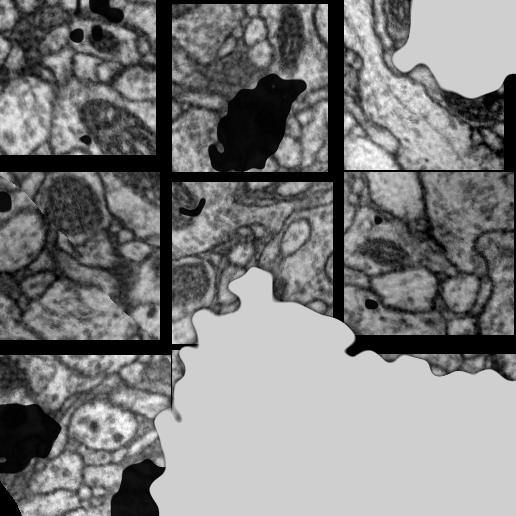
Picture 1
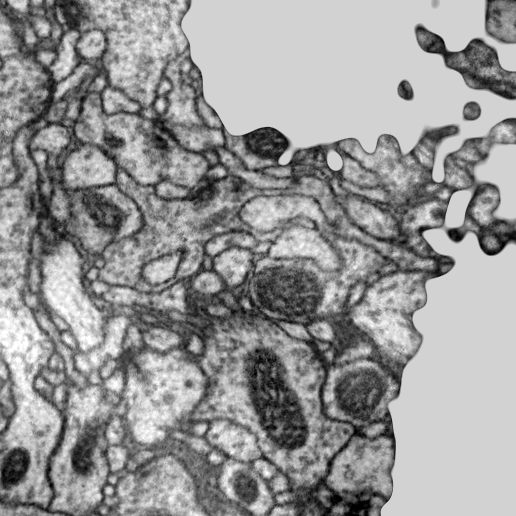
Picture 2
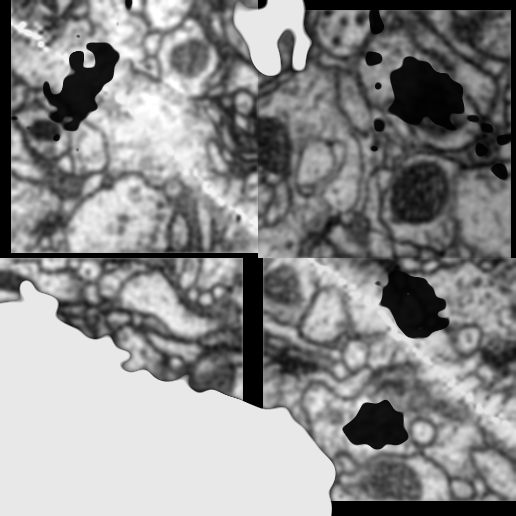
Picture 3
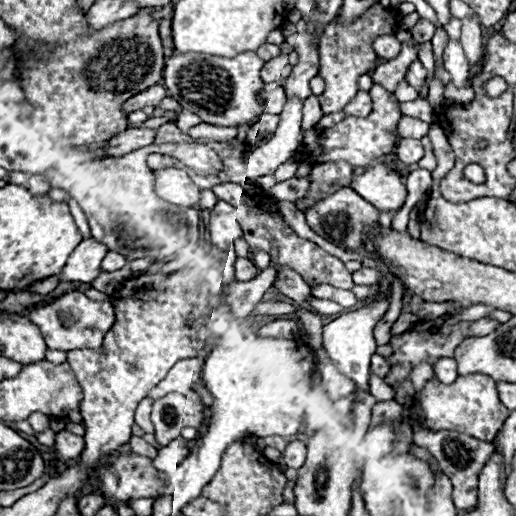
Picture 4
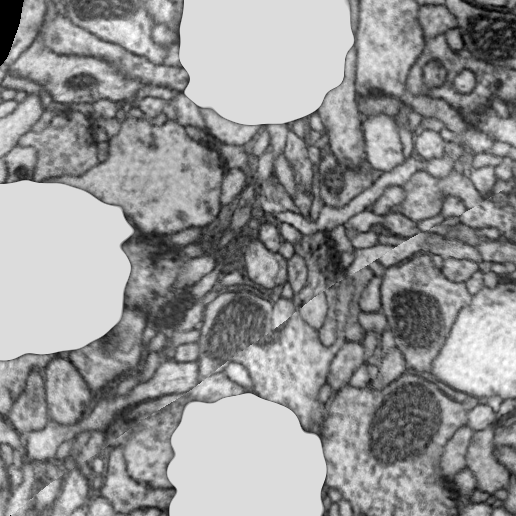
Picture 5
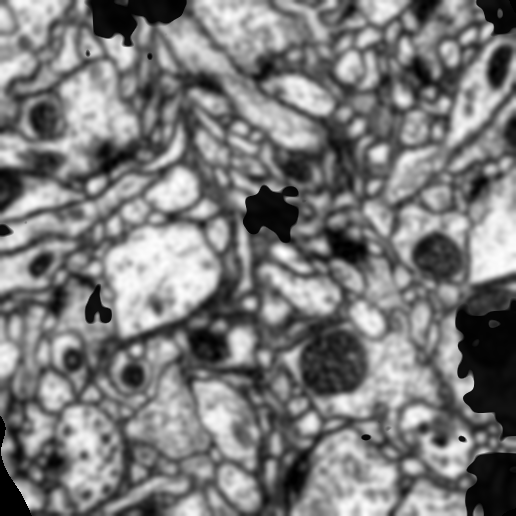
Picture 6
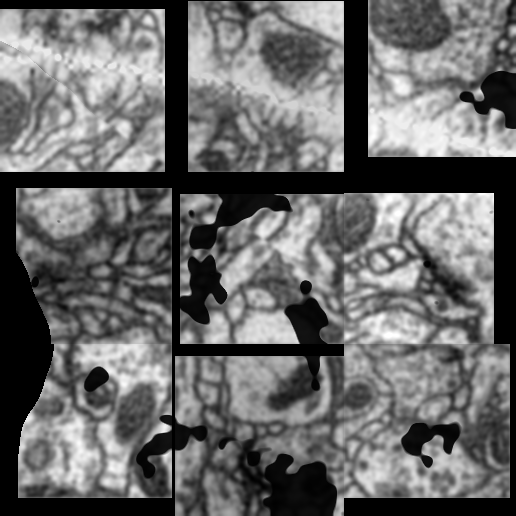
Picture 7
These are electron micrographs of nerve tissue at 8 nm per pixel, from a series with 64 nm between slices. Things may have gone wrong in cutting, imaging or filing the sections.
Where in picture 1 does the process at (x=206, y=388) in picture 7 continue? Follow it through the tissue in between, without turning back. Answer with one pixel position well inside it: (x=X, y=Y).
(x=259, y=54)

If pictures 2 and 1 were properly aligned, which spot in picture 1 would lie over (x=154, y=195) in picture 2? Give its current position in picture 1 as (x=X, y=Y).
(x=323, y=300)

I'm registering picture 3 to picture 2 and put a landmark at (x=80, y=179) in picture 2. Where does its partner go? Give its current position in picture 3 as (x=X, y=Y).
(x=318, y=324)

